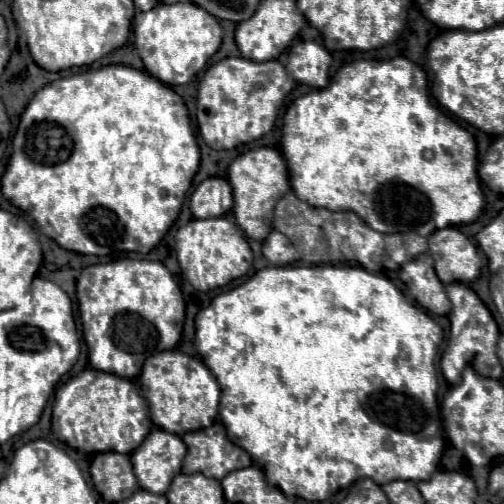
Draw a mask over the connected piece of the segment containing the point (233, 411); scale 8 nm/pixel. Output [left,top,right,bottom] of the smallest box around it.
[195,265,443,501]

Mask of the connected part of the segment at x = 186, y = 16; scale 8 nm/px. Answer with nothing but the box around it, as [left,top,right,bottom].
[133,1,223,85]

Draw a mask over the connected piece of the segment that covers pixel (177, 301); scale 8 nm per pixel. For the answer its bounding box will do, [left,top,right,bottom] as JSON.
[77,257,185,379]

